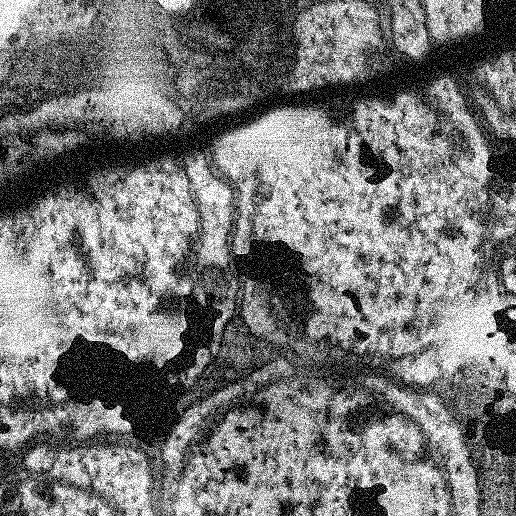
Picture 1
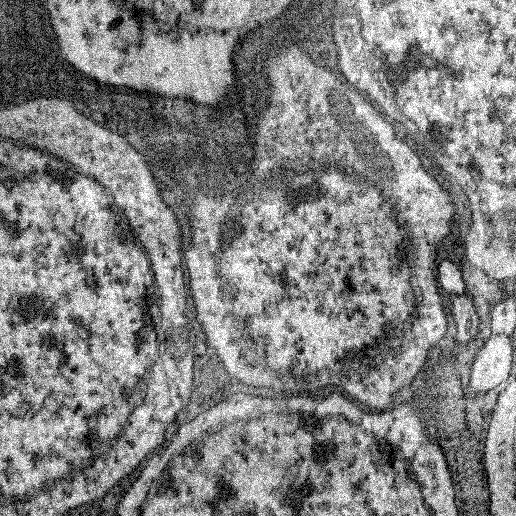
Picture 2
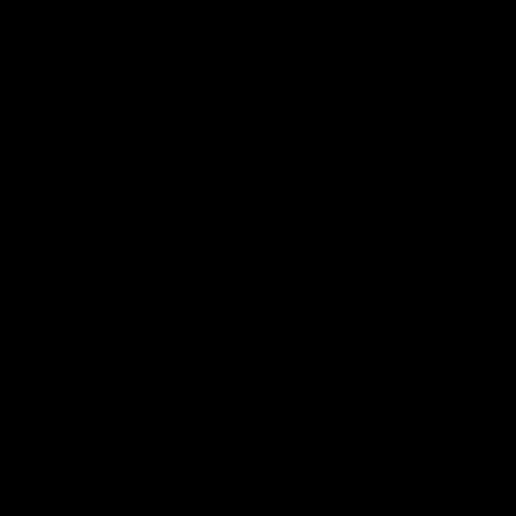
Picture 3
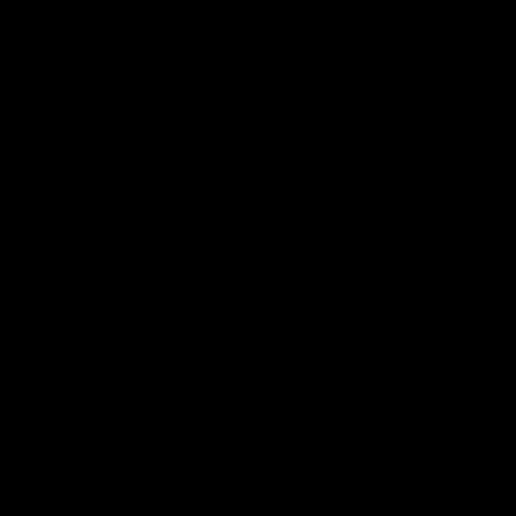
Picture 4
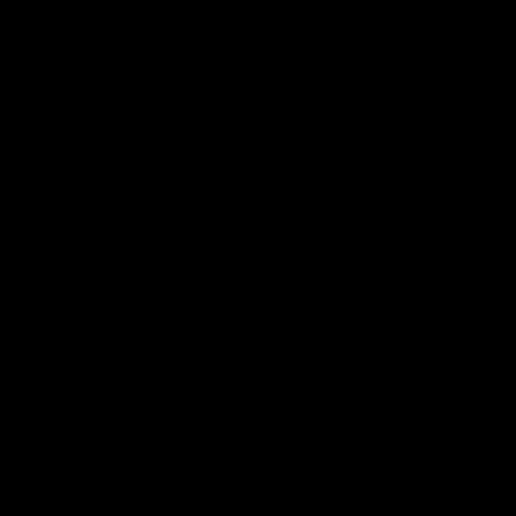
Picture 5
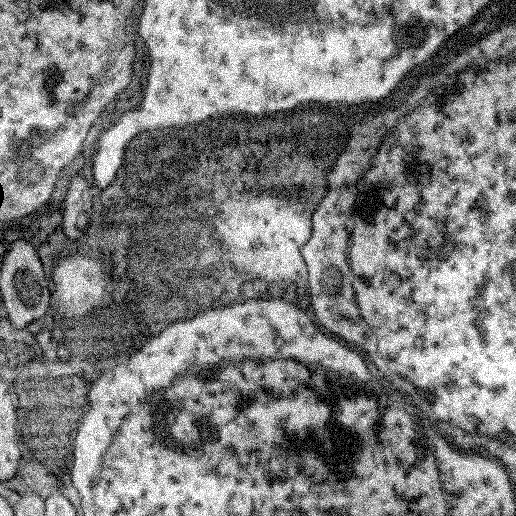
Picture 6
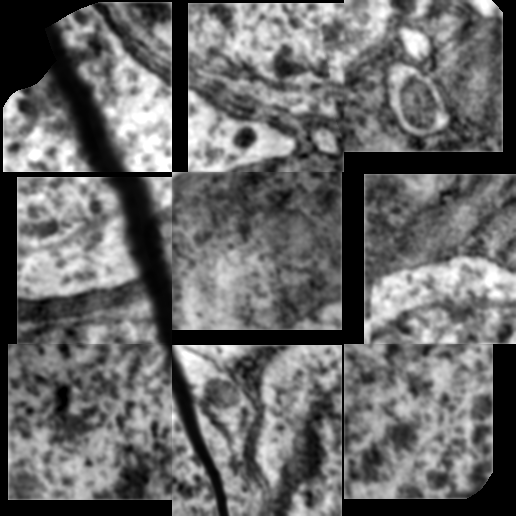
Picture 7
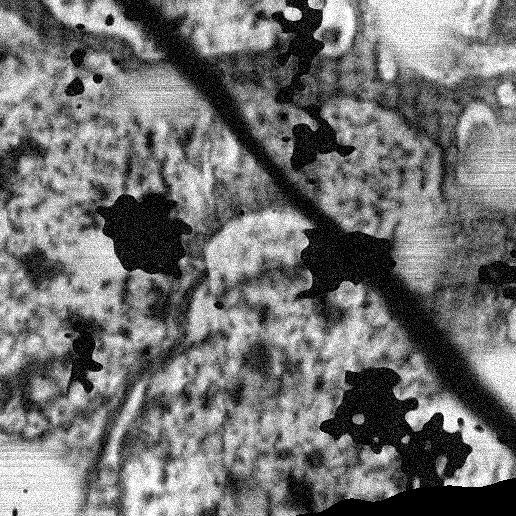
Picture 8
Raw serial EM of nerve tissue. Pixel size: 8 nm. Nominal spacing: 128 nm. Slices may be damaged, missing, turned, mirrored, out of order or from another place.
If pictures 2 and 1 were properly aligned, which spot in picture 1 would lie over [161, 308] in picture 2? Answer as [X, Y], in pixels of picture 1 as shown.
[210, 239]

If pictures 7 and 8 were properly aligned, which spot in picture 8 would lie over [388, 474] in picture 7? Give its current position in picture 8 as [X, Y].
[272, 429]

